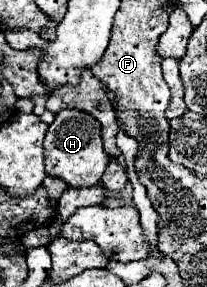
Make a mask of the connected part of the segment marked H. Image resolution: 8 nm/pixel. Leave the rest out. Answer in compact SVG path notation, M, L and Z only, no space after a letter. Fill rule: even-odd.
M63 110L55 116L53 124L47 130L43 148L45 148L47 176L59 178L71 188L89 188L89 186L99 184L99 180L111 160L103 152L99 122L95 122L95 118L91 118L87 112L79 112L79 110Z

